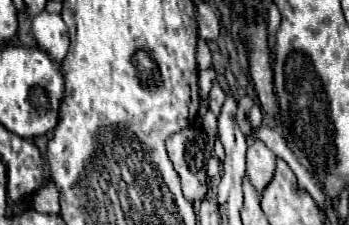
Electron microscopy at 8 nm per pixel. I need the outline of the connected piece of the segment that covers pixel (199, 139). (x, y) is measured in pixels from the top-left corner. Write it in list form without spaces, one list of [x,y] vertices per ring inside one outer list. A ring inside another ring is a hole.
[[[195,127],[181,129],[165,141],[169,159],[181,179],[181,189],[187,201],[195,203],[207,195],[205,163],[213,153],[213,143],[207,133]]]

